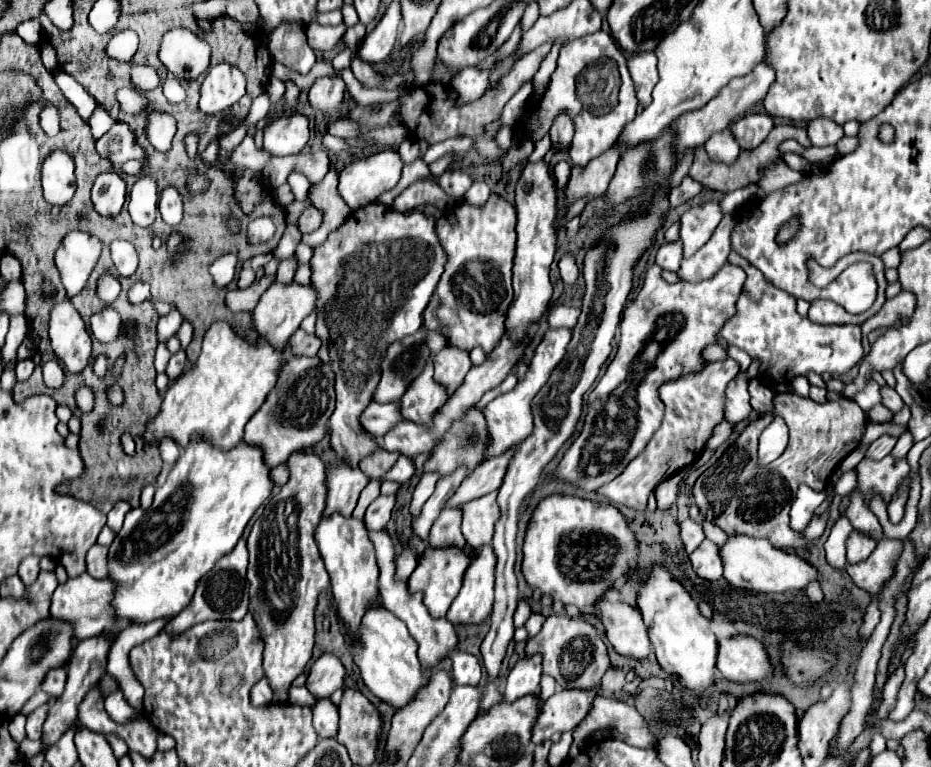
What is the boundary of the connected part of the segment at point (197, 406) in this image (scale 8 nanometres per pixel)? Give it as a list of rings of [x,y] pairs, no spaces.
[[[219,321],[213,323],[205,333],[201,357],[197,359],[195,367],[185,371],[179,379],[175,379],[169,385],[159,413],[147,421],[147,429],[143,437],[145,445],[155,445],[155,443],[159,445],[165,437],[169,437],[179,447],[187,447],[189,439],[199,435],[199,439],[209,441],[221,451],[229,451],[237,447],[237,443],[241,443],[245,423],[253,417],[257,407],[261,407],[261,401],[265,401],[265,395],[269,395],[269,391],[273,389],[273,383],[277,381],[277,367],[281,365],[281,359],[283,359],[281,355],[283,355],[281,351],[273,351],[269,343],[263,343],[263,339],[259,341],[257,347],[253,347],[251,343],[237,337],[227,323],[219,323]]]

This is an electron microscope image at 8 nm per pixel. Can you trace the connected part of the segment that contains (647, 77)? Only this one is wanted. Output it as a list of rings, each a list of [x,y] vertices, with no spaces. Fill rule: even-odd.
[[[655,53],[631,55],[627,65],[629,65],[629,73],[635,81],[637,99],[643,107],[647,107],[651,103],[651,91],[657,83],[657,57],[655,57]]]

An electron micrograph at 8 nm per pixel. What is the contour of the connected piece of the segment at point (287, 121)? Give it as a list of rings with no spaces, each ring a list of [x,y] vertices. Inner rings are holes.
[[[305,115],[275,117],[263,129],[265,151],[271,155],[297,155],[309,141],[309,121]]]

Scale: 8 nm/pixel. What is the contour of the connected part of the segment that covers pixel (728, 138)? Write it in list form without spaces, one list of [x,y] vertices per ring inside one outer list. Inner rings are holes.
[[[725,129],[723,133],[717,133],[713,135],[707,143],[705,143],[705,151],[709,155],[711,161],[715,163],[725,163],[725,165],[733,165],[739,157],[739,147],[737,147],[737,141],[733,139],[731,131]]]

